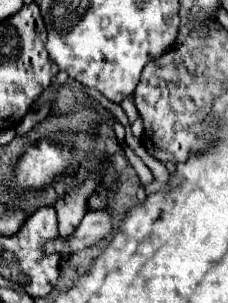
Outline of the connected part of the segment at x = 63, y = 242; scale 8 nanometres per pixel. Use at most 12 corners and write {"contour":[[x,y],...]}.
{"contour":[[102,210],[86,212],[70,236],[46,242],[44,254],[74,254],[112,230]]}

